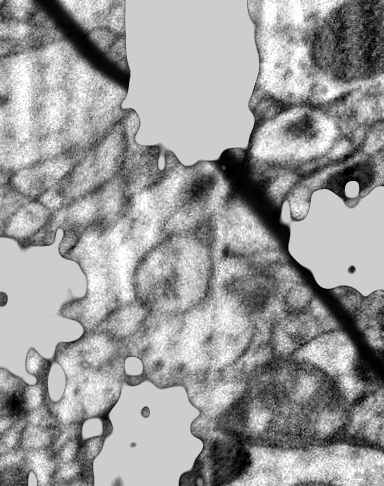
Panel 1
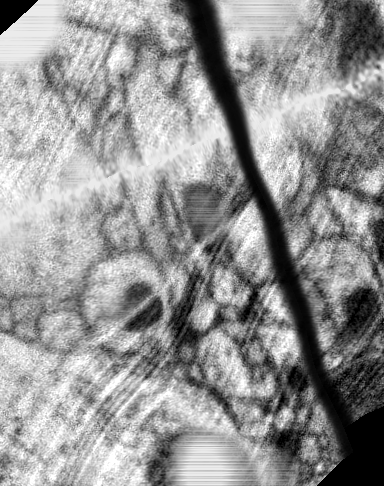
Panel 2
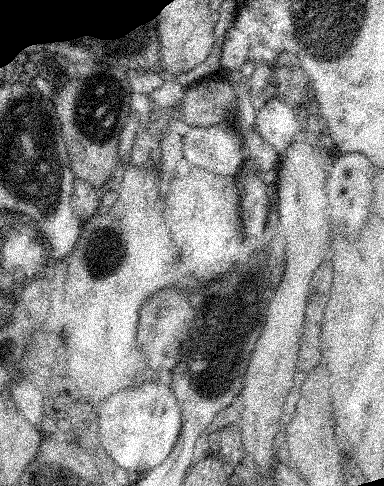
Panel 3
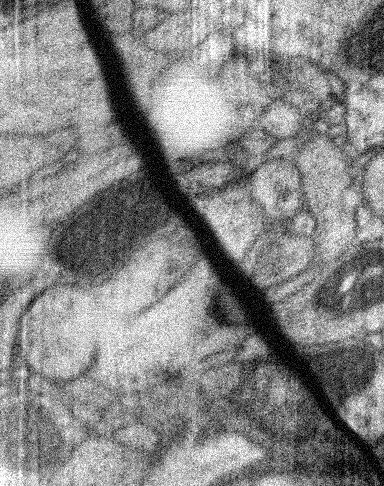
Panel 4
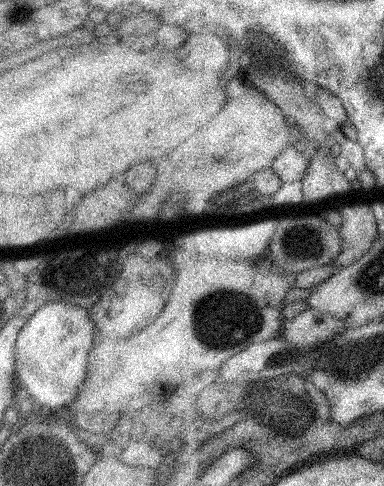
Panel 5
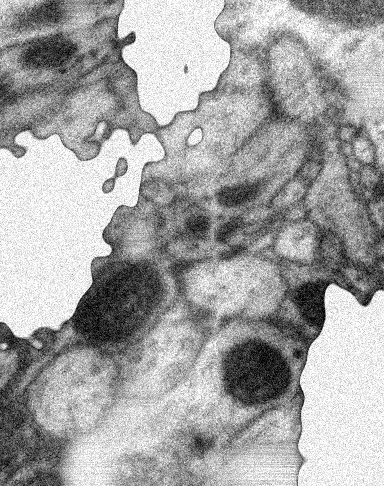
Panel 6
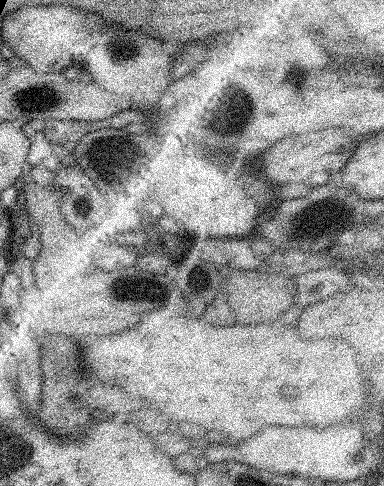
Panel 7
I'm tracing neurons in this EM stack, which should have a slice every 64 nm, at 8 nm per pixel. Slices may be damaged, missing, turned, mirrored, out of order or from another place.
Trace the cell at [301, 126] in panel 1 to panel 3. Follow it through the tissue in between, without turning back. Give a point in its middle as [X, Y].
[276, 124]

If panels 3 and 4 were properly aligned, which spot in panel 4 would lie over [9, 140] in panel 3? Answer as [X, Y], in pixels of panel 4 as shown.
[349, 394]

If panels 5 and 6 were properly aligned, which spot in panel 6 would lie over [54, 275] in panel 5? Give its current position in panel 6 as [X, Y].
[81, 323]

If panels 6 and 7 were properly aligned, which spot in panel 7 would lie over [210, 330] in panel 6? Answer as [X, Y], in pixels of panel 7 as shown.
[245, 163]

